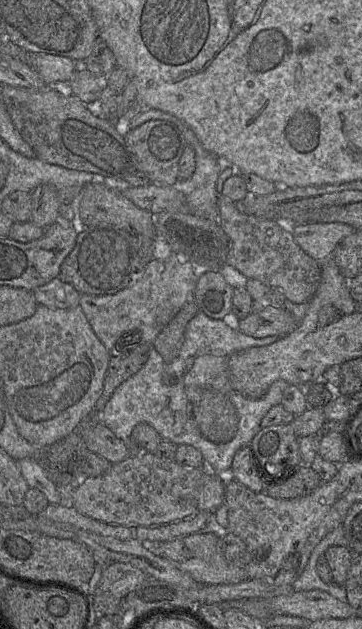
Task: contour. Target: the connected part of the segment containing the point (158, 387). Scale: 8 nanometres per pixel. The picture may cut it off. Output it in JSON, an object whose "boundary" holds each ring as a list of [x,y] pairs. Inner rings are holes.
{"boundary":[[[199,310],[186,326],[184,343],[178,356],[172,361],[165,361],[154,348],[151,348],[145,364],[114,390],[101,411],[101,423],[125,442],[131,441],[132,431],[137,424],[148,423],[156,429],[162,439],[170,440],[177,445],[189,444],[197,448],[211,472],[228,477],[235,453],[240,448],[250,445],[253,437],[261,429],[261,419],[271,407],[281,403],[283,391],[288,386],[284,380],[276,380],[262,397],[246,398],[230,385],[229,359],[235,352],[269,345],[280,337],[283,336],[254,338],[231,327],[223,319],[210,318]]]}

